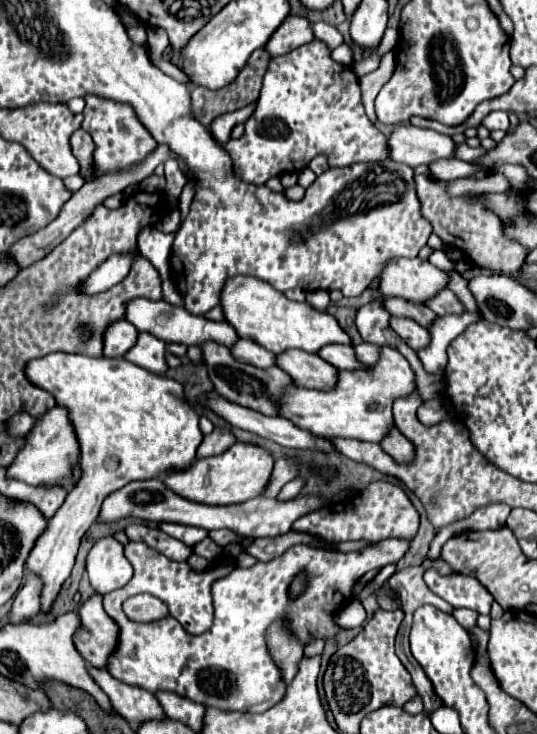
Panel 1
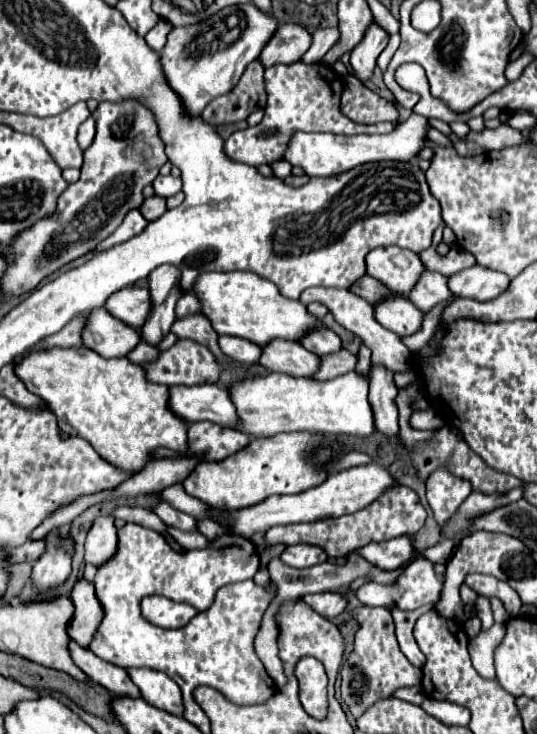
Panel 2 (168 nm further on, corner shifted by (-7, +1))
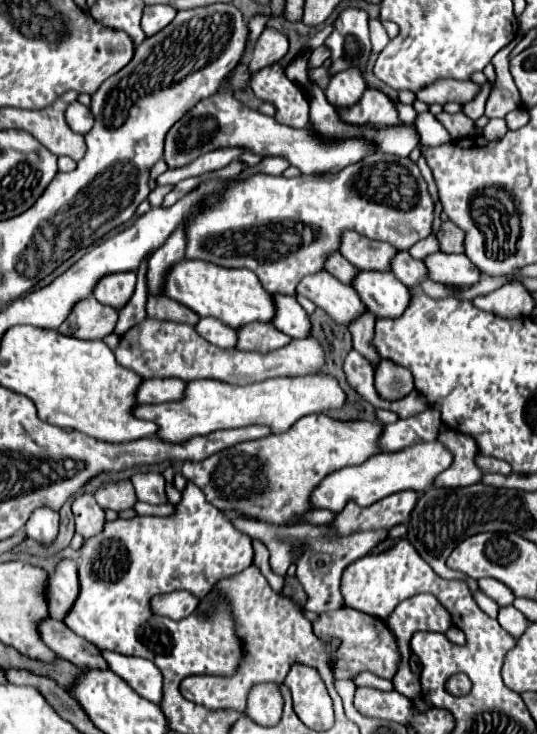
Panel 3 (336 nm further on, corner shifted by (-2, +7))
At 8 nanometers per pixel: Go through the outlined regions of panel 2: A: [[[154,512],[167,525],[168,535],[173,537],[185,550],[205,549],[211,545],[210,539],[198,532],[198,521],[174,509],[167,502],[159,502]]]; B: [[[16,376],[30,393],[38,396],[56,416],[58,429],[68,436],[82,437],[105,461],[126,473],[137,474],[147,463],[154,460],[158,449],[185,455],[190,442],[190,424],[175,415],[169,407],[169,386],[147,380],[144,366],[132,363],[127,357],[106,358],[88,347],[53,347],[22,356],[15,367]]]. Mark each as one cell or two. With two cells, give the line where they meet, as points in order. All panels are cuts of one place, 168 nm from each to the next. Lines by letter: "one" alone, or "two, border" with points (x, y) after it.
A: two, border (168, 528), (171, 526), (183, 531), (197, 531)
B: one

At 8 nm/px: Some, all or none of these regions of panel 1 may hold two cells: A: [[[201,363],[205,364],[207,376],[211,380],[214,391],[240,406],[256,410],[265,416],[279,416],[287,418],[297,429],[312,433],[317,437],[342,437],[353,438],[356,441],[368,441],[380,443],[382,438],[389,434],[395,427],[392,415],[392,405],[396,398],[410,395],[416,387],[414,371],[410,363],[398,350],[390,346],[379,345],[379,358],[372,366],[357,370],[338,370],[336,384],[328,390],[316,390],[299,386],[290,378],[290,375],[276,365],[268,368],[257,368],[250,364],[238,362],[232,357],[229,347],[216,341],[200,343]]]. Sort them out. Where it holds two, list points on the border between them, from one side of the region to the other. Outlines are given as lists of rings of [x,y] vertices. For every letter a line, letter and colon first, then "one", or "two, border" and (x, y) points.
A: two, border (293, 381), (282, 390), (277, 404), (277, 415)

